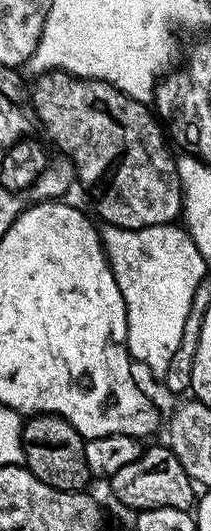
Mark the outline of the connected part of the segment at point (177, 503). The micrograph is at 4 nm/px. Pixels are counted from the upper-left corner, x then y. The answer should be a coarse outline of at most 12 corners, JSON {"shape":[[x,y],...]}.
{"shape":[[143,448],[109,478],[134,511],[189,510],[195,482],[173,449]]}

